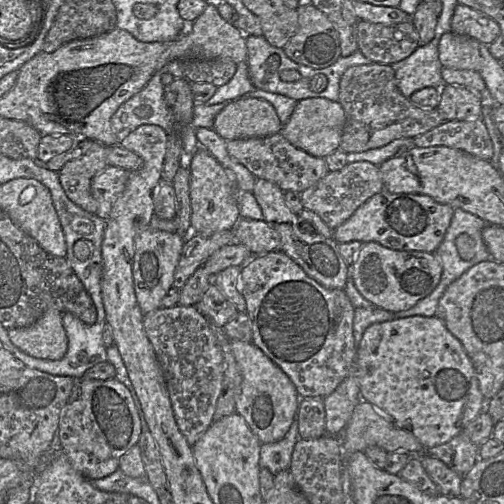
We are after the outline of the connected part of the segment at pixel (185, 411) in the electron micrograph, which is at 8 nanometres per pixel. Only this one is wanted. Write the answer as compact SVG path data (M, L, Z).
M182 305L158 308L144 314L143 324L163 371L177 426L188 444L193 447L214 422L216 402L222 390L224 361L214 329L196 306Z

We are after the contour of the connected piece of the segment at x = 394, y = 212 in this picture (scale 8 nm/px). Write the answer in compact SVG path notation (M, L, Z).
M383 188L382 191L373 195L363 203L344 223L333 230L333 238L338 243L348 243L352 241L377 242L393 250L404 251L425 251L435 252L442 242L445 232L451 222L453 207L436 202L427 195L391 193Z

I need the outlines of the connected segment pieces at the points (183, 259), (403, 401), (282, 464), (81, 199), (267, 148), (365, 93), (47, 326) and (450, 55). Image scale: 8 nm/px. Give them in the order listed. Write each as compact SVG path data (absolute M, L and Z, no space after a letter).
M234 230L216 232L212 235L190 234L186 238L176 266L173 288L181 289L214 252L233 243L237 243Z
M406 316L389 321L371 324L363 333L362 339L357 347L355 359L355 373L358 379L360 397L370 403L376 410L388 417L397 427L411 432L424 449L429 449L450 441L461 433L464 428L474 420L485 408L487 401L481 394L478 380L472 362L463 348L461 342L454 337L445 327L442 320L435 316Z
M297 417L283 439L261 445L260 469L266 468L273 475L290 468L292 453L297 441L301 439Z
M93 142L86 154L67 162L58 173L67 197L83 210L96 214L98 203L91 193L91 181L107 166L106 146Z
M281 132L266 137L228 140L226 148L230 157L247 167L256 179L268 180L284 192L301 193L314 185L328 172L324 158L310 155L293 146Z
M387 64L349 67L339 82L338 102L346 117L339 149L347 154L380 148L395 139L415 138L447 121L437 108L421 108L403 96L395 72Z
M51 309L30 326L8 329L9 338L17 348L29 356L60 360L68 348L62 316L62 312Z
M448 32L442 35L439 46L439 60L445 68L454 70L481 69L479 42L470 37Z

